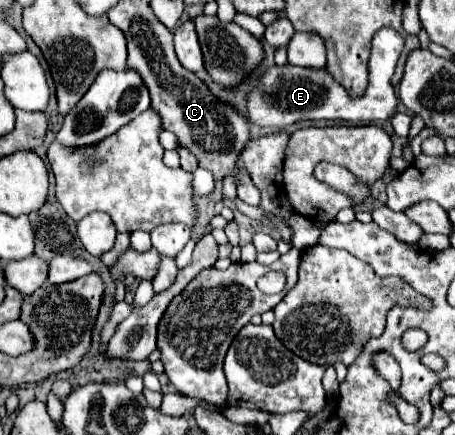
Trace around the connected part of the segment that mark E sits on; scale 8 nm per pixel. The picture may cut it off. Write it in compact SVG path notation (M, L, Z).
M380 29L372 41L372 55L368 65L370 85L362 97L352 99L344 87L334 83L326 69L306 69L306 67L270 67L260 79L260 87L254 87L248 97L250 119L260 127L284 127L306 119L340 119L352 123L376 123L390 119L398 109L398 97L390 85L390 77L404 49L404 39L394 29Z

